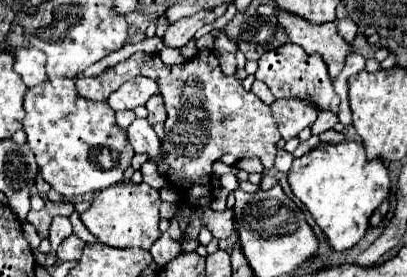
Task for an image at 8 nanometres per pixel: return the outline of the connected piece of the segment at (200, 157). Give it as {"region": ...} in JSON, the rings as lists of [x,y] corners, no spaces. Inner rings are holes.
{"region":[[[209,49],[199,51],[193,59],[181,65],[165,65],[157,53],[133,53],[129,59],[117,63],[99,77],[77,77],[77,93],[89,101],[105,101],[113,91],[119,89],[121,83],[137,75],[157,81],[159,91],[165,99],[167,121],[163,153],[171,165],[167,179],[175,183],[177,193],[181,193],[181,199],[187,205],[205,207],[205,217],[201,221],[197,217],[191,217],[191,225],[185,235],[197,237],[201,225],[207,225],[213,237],[227,239],[233,231],[233,211],[225,209],[221,213],[213,213],[209,209],[211,165],[223,153],[231,153],[237,155],[237,159],[259,157],[267,169],[273,167],[277,151],[275,145],[281,139],[281,133],[269,105],[265,105],[251,91],[245,91],[235,77],[223,75],[215,51]]]}

